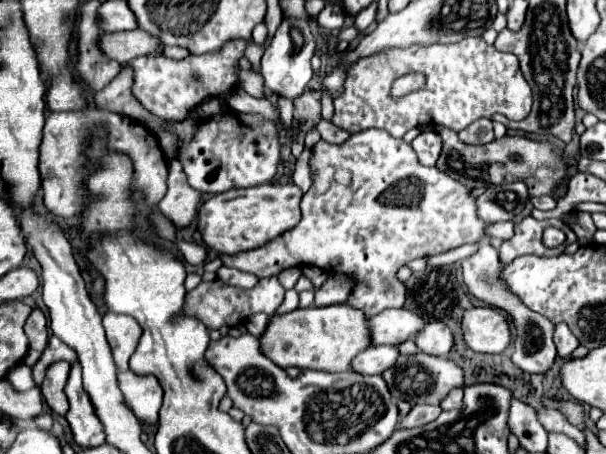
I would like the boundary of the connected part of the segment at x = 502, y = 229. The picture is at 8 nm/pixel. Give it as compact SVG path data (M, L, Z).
M498 222L489 225L486 228L486 234L488 238L504 238L504 240L510 240L512 234L514 234L514 224L512 222Z

